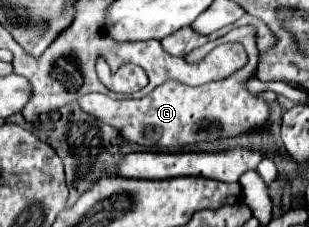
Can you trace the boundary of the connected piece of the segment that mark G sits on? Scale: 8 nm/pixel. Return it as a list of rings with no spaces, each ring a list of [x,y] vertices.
[[[250,26],[234,28],[226,36],[227,41],[238,41],[248,52],[248,64],[226,78],[224,82],[212,82],[204,86],[184,86],[178,80],[166,80],[162,86],[154,88],[148,96],[140,100],[112,100],[106,94],[86,94],[78,100],[80,108],[98,118],[100,122],[118,130],[118,134],[134,144],[144,148],[176,148],[186,144],[198,144],[216,138],[232,138],[244,136],[252,132],[266,132],[270,118],[270,104],[262,98],[260,92],[250,92],[246,82],[256,76],[258,48],[254,42],[254,34]]]

